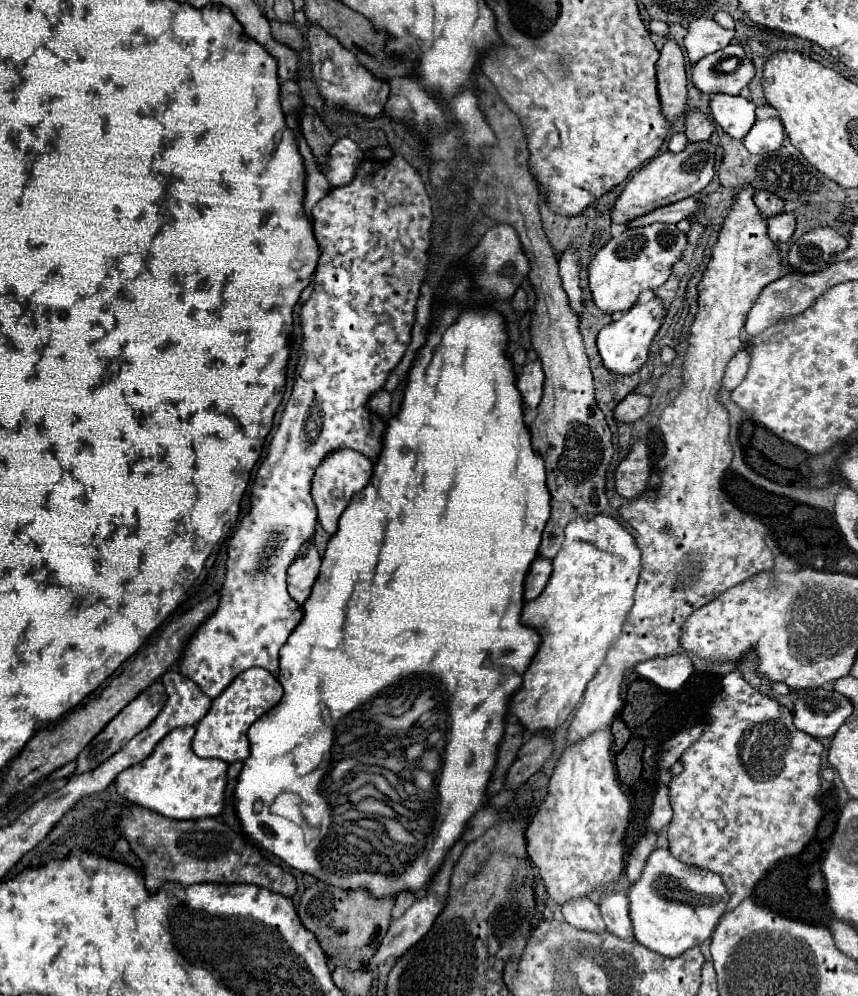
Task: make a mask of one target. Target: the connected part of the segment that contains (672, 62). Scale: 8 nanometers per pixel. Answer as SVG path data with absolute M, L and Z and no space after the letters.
M672 38L666 40L660 60L656 62L656 80L662 114L674 124L686 108L686 70L684 52Z

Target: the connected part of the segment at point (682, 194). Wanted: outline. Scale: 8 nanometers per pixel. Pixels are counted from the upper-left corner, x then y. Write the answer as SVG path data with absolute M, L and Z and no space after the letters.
M706 140L706 142L688 142L686 148L678 154L662 152L656 158L652 158L630 178L624 192L616 200L612 208L614 224L628 224L628 220L644 216L654 208L668 206L702 192L714 178L714 156L716 156L716 148L710 140Z

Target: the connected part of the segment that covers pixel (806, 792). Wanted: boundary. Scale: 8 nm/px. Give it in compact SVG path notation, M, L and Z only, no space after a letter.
M730 672L722 680L722 692L712 700L712 706L708 708L708 718L702 726L702 736L694 744L690 744L688 750L684 750L684 754L680 756L680 762L682 762L684 770L678 776L674 776L668 784L670 806L672 806L672 812L674 812L674 816L668 824L668 842L670 842L672 856L682 860L684 864L692 864L692 866L716 872L722 878L722 882L724 882L724 886L730 894L730 902L726 906L726 910L736 908L744 898L748 898L752 894L754 886L758 884L758 880L764 876L764 872L774 862L778 862L782 858L788 858L788 856L798 856L804 850L804 846L812 840L812 836L816 834L816 826L822 818L822 808L816 800L816 792L820 790L820 756L822 756L822 750L824 748L816 738L796 730L796 726L792 724L792 712L786 706L782 706L776 698L766 696L766 694L758 692L756 688L752 688L748 682L744 682L740 672Z

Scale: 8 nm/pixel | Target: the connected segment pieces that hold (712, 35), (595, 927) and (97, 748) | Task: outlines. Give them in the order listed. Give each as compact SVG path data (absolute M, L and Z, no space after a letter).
M696 18L688 26L688 34L684 38L684 50L692 64L702 60L704 56L726 48L734 38L734 30L722 28L712 18Z
M572 898L564 904L560 904L562 908L562 916L568 924L580 928L580 930L590 930L590 932L604 932L604 922L600 920L600 912L596 908L596 904L586 898Z
M158 680L154 684L150 684L150 688L142 690L94 740L92 744L88 744L88 748L84 748L84 752L80 752L78 756L78 768L76 768L76 774L82 774L82 772L90 772L94 770L96 766L100 766L104 760L108 760L114 752L118 752L130 738L134 738L138 732L142 732L144 728L150 726L150 722L158 716L158 712L162 710L162 706L166 704L166 690L164 690L164 684Z

